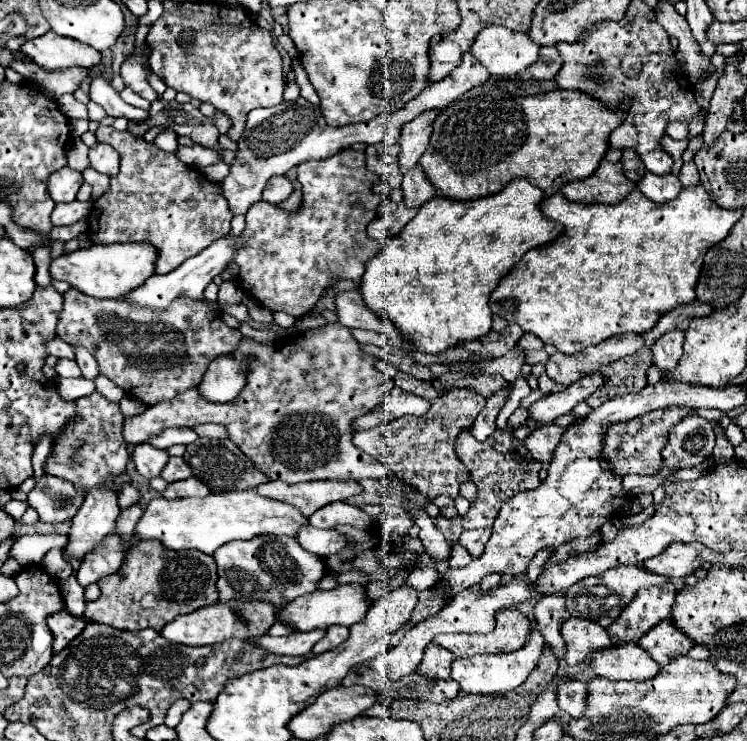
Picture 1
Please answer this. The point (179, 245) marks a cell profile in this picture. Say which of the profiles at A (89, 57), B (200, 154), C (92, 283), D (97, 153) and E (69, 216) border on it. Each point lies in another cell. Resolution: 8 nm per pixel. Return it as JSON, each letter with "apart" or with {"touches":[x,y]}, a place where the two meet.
{"A":"apart","B":{"touches":[186,163]},"C":{"touches":[133,242]},"D":{"touches":[118,155]},"E":{"touches":[90,209]}}

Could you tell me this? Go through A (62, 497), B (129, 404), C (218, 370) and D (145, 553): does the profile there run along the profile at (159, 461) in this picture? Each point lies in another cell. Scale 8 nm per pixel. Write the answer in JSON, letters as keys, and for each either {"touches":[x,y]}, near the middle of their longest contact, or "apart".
{"A":"apart","B":"apart","C":"apart","D":"apart"}

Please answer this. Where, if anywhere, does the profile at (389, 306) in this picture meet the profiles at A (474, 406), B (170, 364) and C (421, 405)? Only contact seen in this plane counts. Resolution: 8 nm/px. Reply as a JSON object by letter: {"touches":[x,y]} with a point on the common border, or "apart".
{"A":"apart","B":"apart","C":"apart"}

